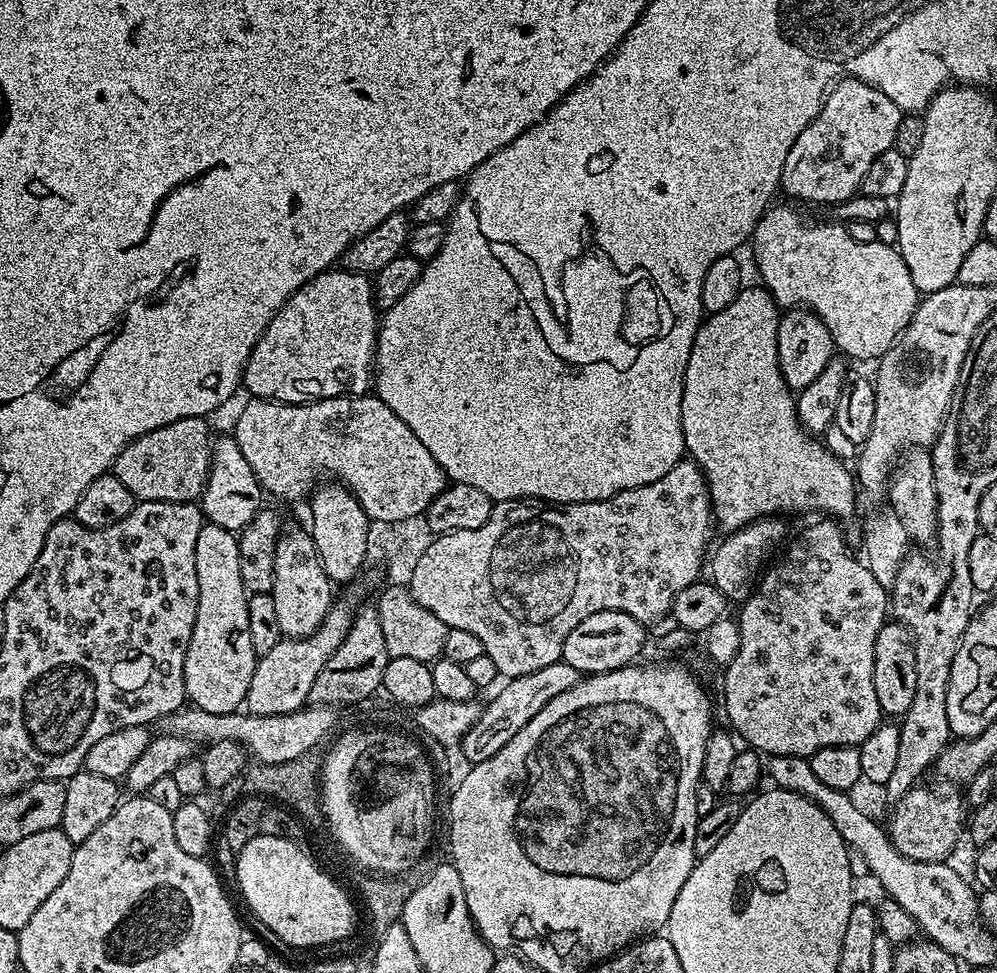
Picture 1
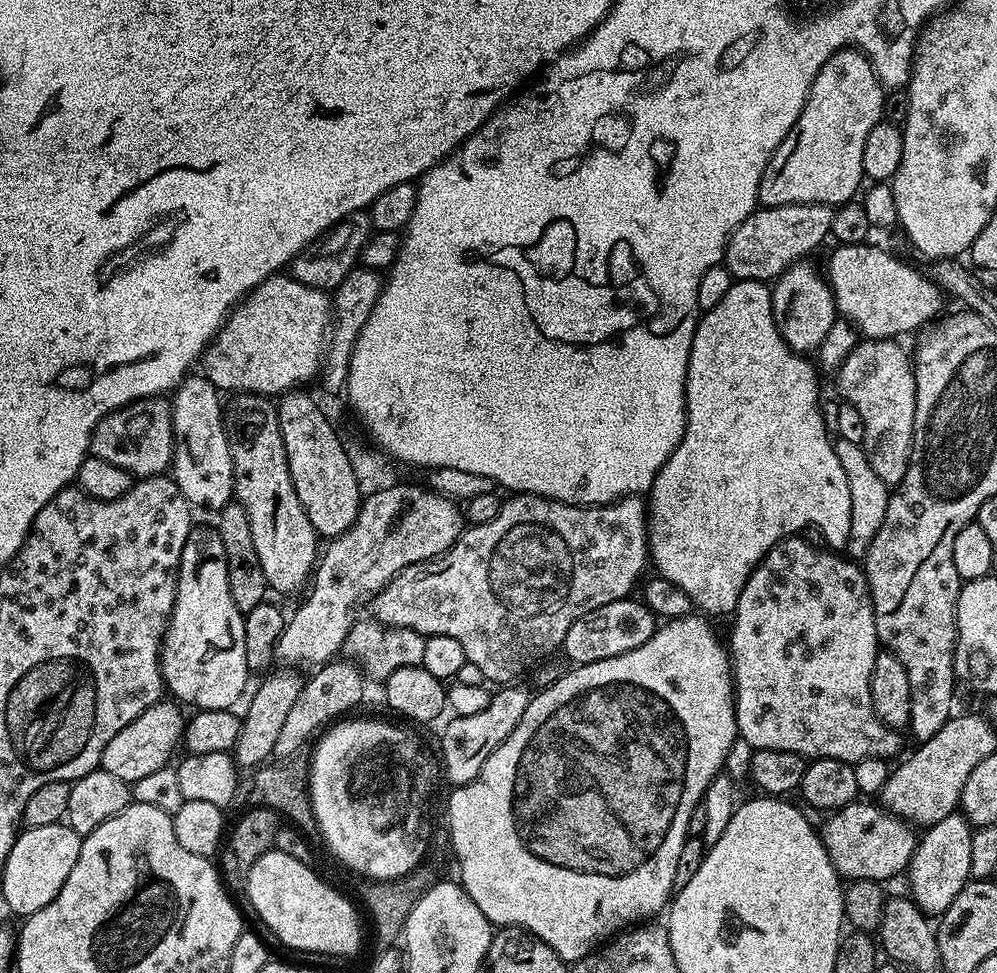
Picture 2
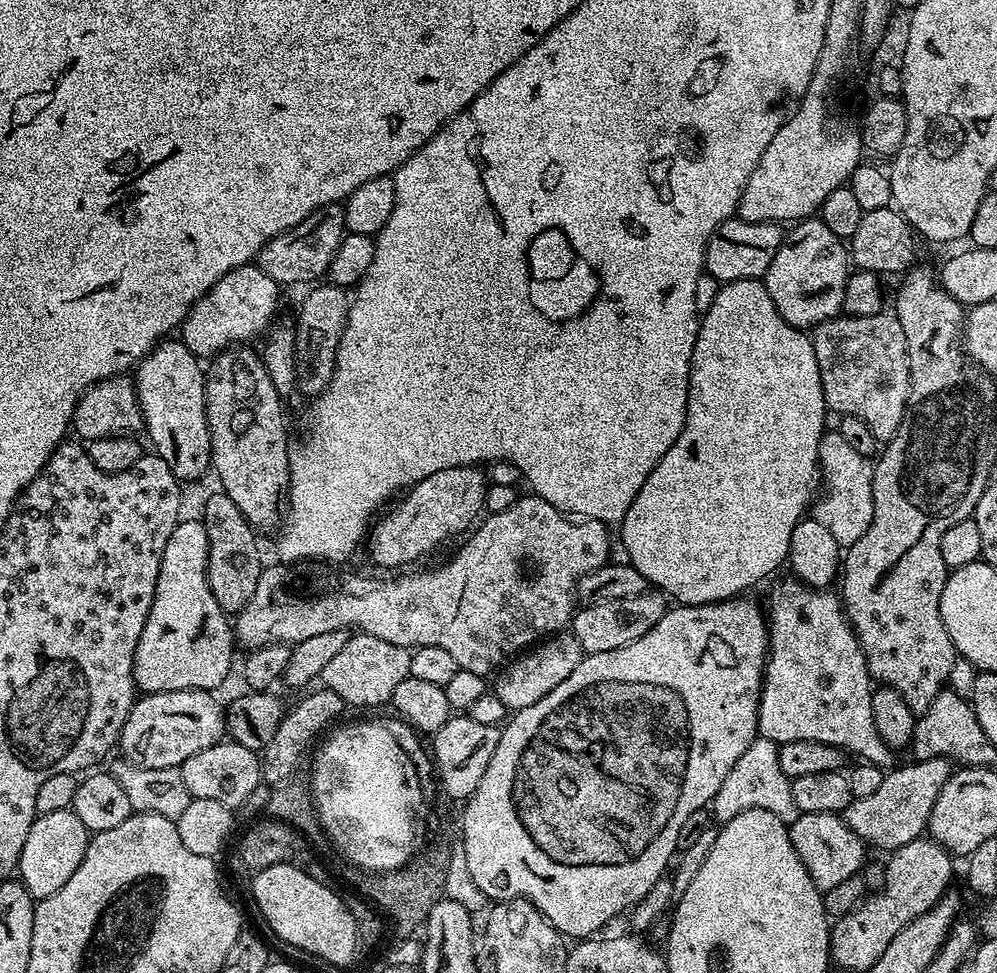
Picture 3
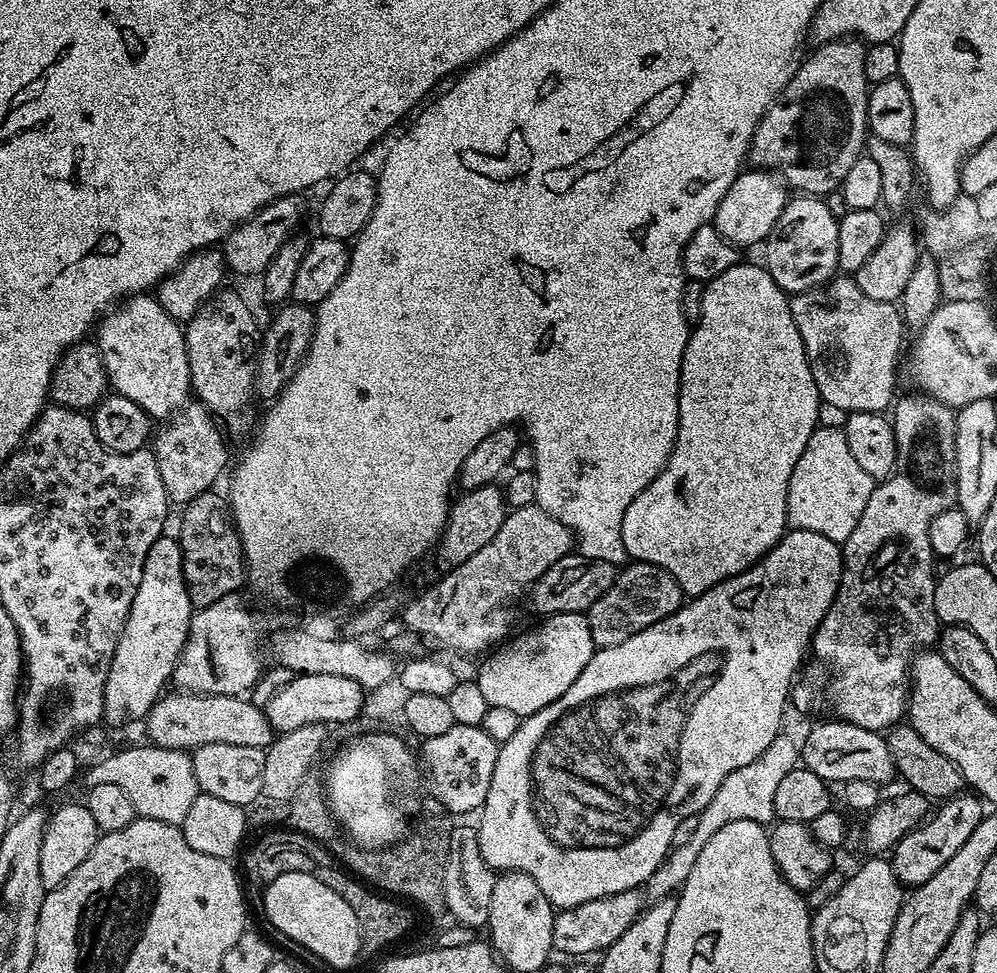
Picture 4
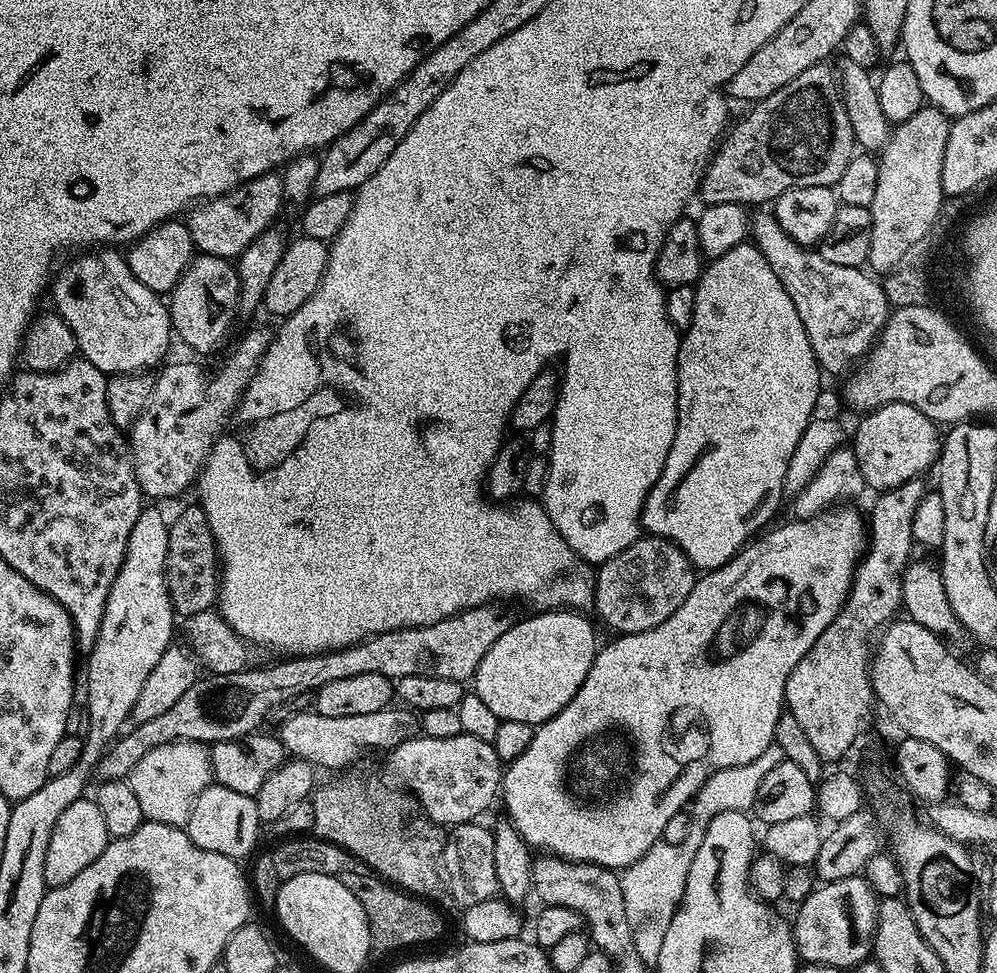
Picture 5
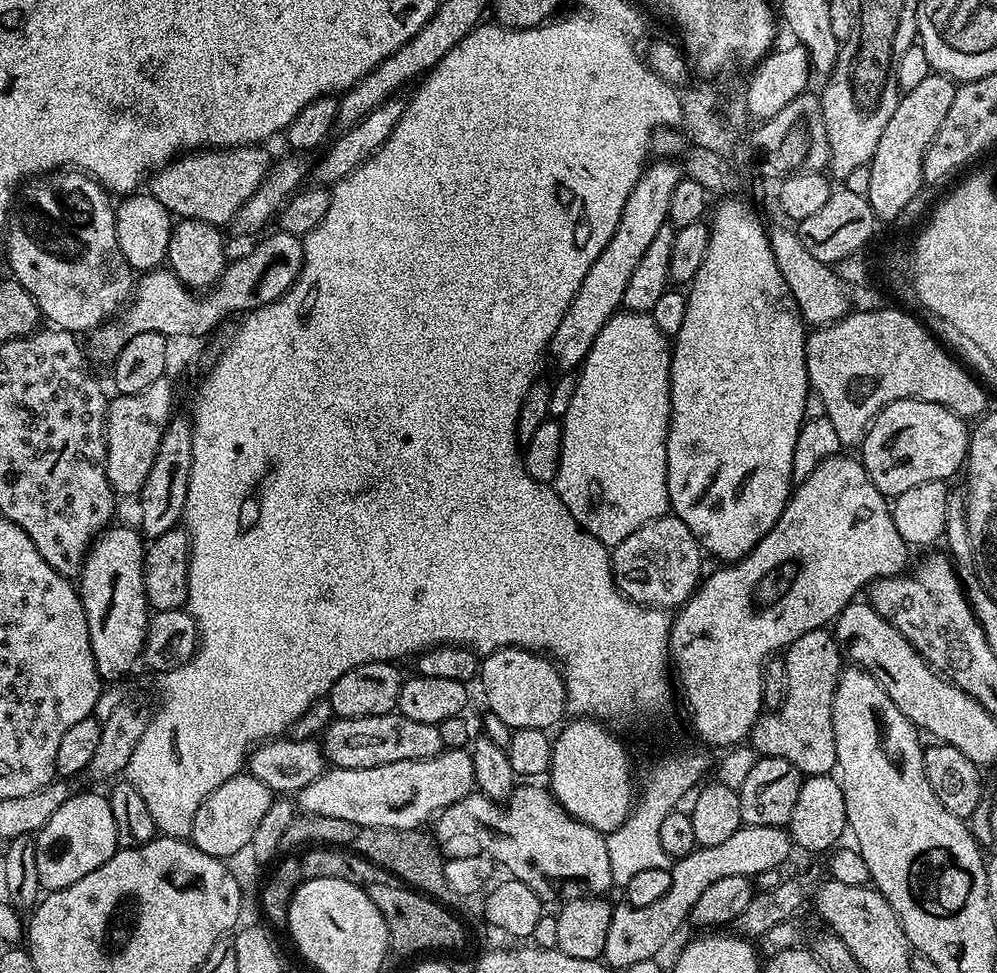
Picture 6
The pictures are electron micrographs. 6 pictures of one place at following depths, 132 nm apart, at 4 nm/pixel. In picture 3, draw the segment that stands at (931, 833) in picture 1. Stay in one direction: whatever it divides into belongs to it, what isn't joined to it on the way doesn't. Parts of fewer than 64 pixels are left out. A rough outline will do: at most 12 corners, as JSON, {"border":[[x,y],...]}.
{"border":[[801,812],[788,837],[821,893],[857,875],[864,841],[835,812]]}

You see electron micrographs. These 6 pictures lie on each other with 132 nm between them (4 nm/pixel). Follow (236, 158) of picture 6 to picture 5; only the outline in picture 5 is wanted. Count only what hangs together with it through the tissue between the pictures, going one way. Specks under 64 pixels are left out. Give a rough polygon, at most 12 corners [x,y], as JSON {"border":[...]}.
{"border":[[275,171],[197,203],[195,251],[235,261],[277,223]]}

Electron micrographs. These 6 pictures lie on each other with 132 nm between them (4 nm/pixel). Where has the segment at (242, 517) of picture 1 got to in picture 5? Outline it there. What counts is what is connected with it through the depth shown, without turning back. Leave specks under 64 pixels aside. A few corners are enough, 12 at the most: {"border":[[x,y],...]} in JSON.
{"border":[[108,246],[55,273],[79,355],[106,374],[165,359],[172,315]]}

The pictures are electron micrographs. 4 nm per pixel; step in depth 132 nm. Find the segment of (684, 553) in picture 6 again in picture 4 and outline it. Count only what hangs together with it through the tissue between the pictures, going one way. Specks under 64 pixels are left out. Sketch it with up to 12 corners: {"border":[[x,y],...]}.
{"border":[[625,563],[588,608],[597,649],[662,622],[685,600],[653,564]]}

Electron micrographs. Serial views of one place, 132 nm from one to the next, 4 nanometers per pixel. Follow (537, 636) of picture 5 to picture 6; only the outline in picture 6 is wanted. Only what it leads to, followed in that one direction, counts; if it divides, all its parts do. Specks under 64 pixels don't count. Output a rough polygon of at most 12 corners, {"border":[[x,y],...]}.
{"border":[[499,648],[479,661],[487,711],[514,730],[565,719],[547,655]]}

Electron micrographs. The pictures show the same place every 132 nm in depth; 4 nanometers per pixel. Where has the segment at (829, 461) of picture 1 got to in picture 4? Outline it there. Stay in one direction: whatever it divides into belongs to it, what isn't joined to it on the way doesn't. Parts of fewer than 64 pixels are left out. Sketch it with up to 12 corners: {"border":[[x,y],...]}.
{"border":[[707,281],[622,546],[685,597],[784,537],[822,401],[789,293]]}

